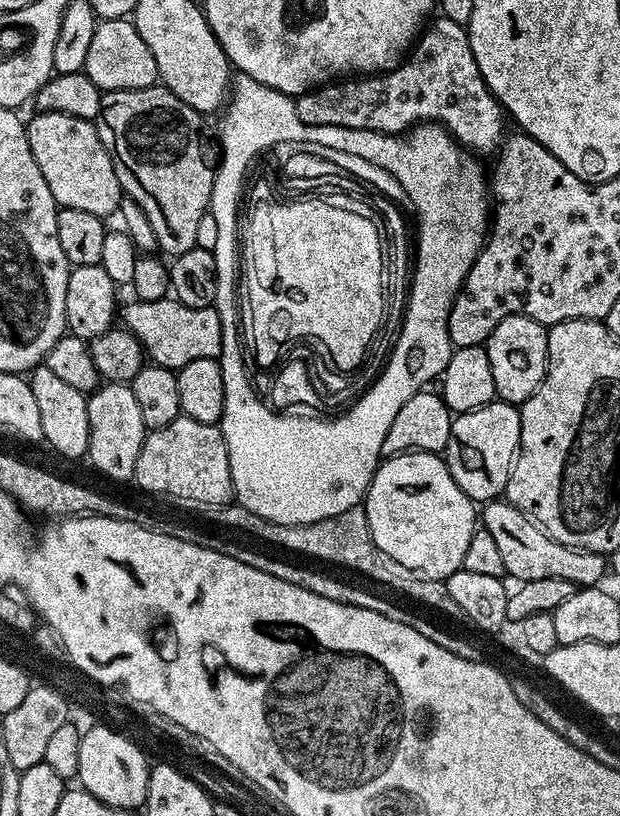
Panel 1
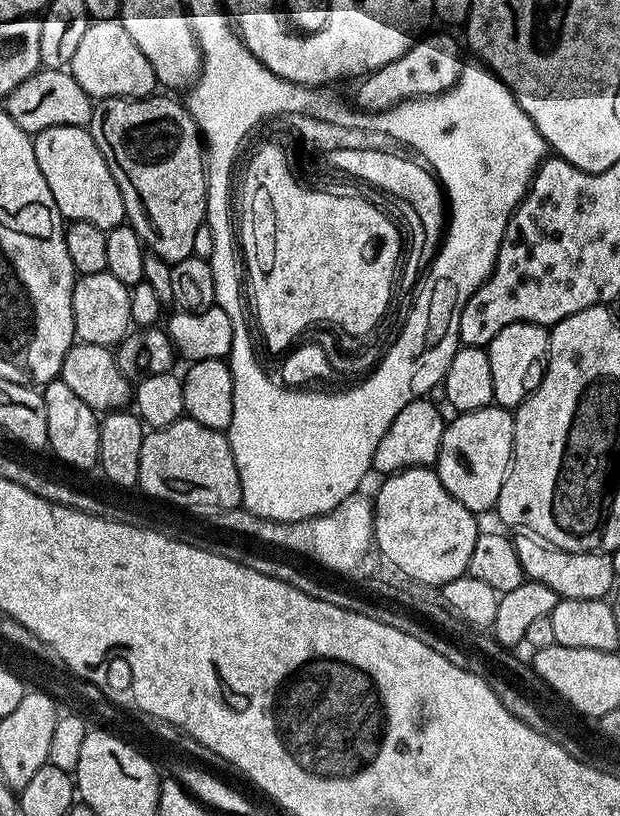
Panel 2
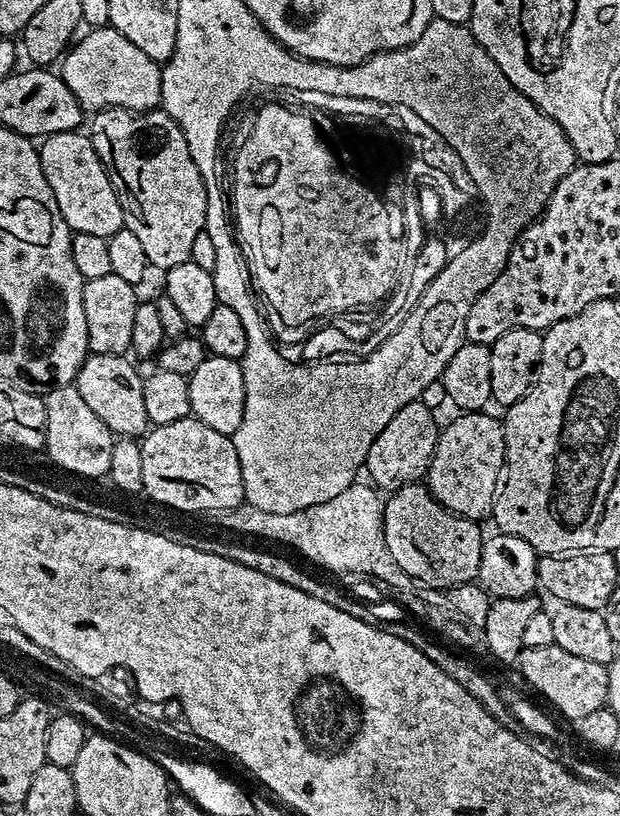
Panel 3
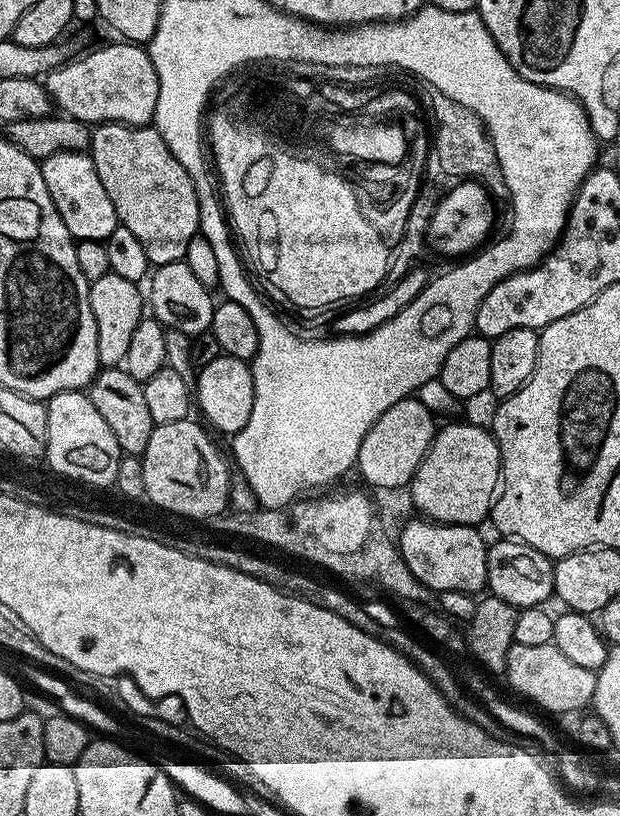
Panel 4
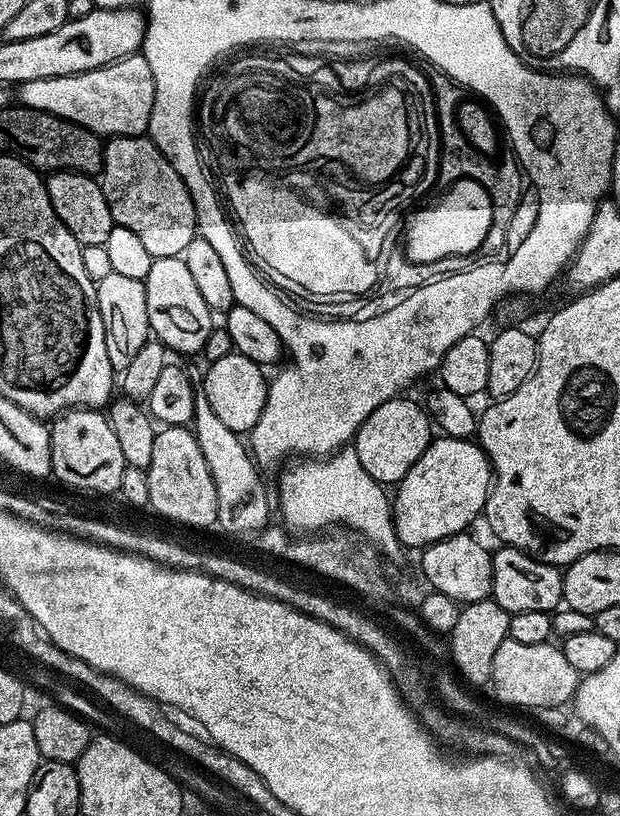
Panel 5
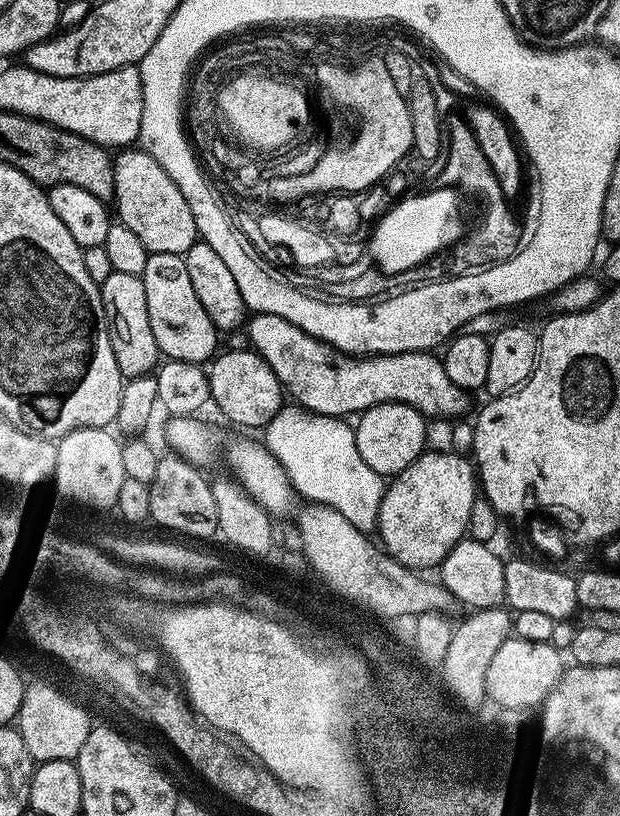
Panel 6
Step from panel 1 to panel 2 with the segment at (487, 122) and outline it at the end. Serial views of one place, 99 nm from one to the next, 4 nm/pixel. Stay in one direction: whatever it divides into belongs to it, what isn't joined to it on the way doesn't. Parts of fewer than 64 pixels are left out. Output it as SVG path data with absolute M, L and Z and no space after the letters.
M428 36L416 41L402 58L370 72L359 81L356 88L356 104L369 114L387 112L404 100L414 100L426 96L436 96L453 88L460 77L462 59L460 48L452 36Z

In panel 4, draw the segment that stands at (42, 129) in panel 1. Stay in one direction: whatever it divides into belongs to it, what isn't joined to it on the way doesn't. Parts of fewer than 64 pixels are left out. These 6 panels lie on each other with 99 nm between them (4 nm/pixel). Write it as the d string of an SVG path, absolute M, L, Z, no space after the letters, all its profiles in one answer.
M87 151L50 154L40 164L40 169L46 190L50 190L50 198L54 198L54 206L73 240L108 241L118 221L114 202L110 202L110 194L106 194L106 186L102 186L102 178L98 178L91 155Z

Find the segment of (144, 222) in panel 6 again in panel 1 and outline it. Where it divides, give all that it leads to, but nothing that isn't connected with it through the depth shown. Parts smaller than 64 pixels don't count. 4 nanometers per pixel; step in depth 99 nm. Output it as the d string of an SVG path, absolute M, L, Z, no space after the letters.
M153 86L104 92L100 112L94 121L98 138L114 162L114 174L118 174L121 193L142 206L146 218L150 218L150 226L154 226L154 234L160 243L159 251L169 252L172 258L196 247L198 221L208 211L210 194L214 190L218 148L213 137L211 140L204 133L204 120L201 113L186 106L186 102L182 102L182 98L175 96L169 88Z

